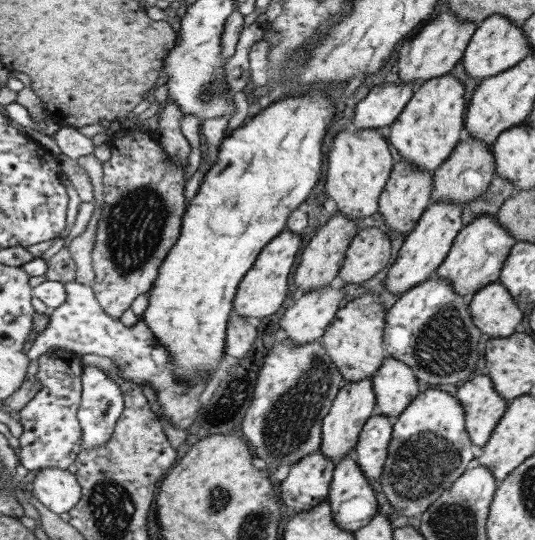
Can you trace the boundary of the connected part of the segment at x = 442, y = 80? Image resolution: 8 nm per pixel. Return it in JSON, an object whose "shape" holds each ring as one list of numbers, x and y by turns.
{"shape":[[448,73,422,82,395,122,389,125,387,140,395,157,412,163,416,169,433,171,439,167,463,136,465,106,463,86]]}

